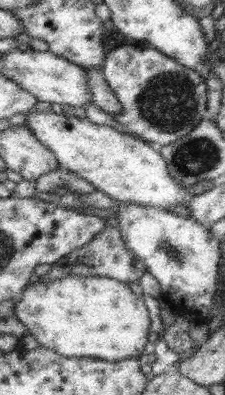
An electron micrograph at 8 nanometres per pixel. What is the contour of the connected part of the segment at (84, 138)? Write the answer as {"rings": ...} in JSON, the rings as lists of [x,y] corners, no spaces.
{"rings":[[[51,112],[27,113],[27,126],[34,134],[45,143],[51,151],[55,152],[59,159],[61,169],[73,171],[83,178],[89,180],[101,191],[109,194],[118,202],[131,202],[131,204],[141,204],[141,206],[152,206],[153,208],[165,209],[167,206],[186,206],[183,198],[187,198],[185,192],[187,188],[181,185],[181,181],[175,181],[169,175],[168,165],[165,159],[160,155],[154,144],[149,144],[141,137],[135,137],[126,132],[116,130],[111,126],[95,124],[88,118],[78,118],[69,112],[56,114]]]}

